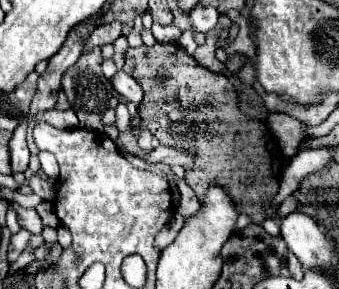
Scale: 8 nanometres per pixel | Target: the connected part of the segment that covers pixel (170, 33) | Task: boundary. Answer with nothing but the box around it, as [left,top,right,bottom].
[152,24,182,44]

